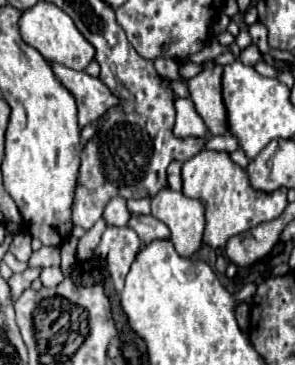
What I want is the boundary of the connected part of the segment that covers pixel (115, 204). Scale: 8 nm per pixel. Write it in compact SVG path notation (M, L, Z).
M113 198L107 204L107 208L103 212L103 218L105 218L107 226L127 226L131 214L129 214L129 210L125 206L125 200L123 198Z

